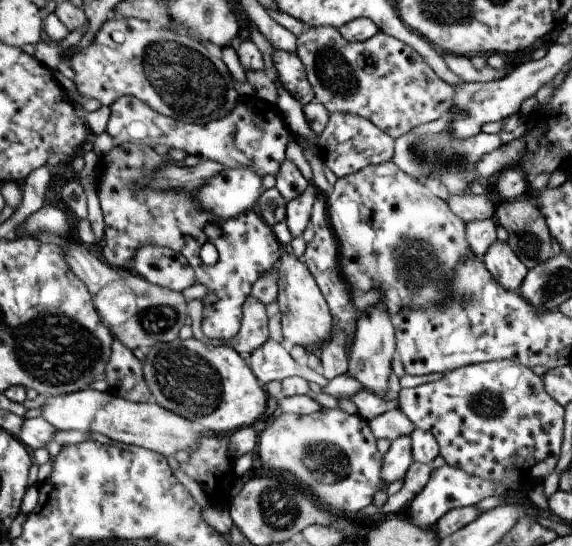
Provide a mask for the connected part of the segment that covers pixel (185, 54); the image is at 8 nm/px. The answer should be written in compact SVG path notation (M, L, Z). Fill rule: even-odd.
M108 18L102 24L91 39L86 38L78 45L76 54L65 60L74 70L75 86L81 96L94 98L101 106L108 107L120 96L136 96L152 110L184 124L214 122L226 118L236 108L241 95L234 88L235 80L228 67L221 58L212 56L199 40L175 30L150 28L147 21L138 18Z

